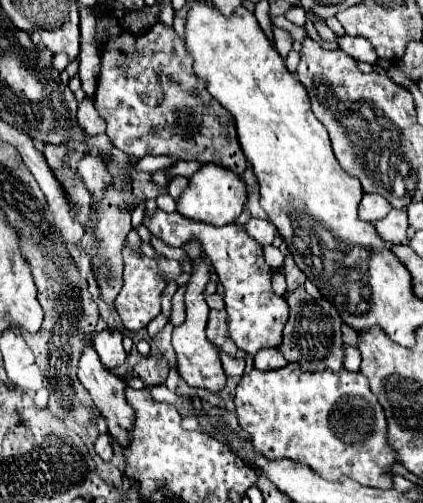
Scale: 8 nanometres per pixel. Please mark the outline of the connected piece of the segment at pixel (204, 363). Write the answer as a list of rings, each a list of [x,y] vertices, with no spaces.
[[[194,261],[194,273],[188,281],[188,291],[186,291],[186,321],[174,329],[172,333],[172,345],[176,351],[176,359],[178,359],[178,373],[182,375],[182,379],[192,385],[192,387],[204,387],[210,391],[220,391],[226,383],[226,373],[222,369],[220,357],[216,355],[216,349],[212,347],[212,343],[206,337],[206,319],[208,319],[208,311],[210,307],[206,305],[202,291],[206,287],[206,283],[210,281],[210,267],[208,261]]]

